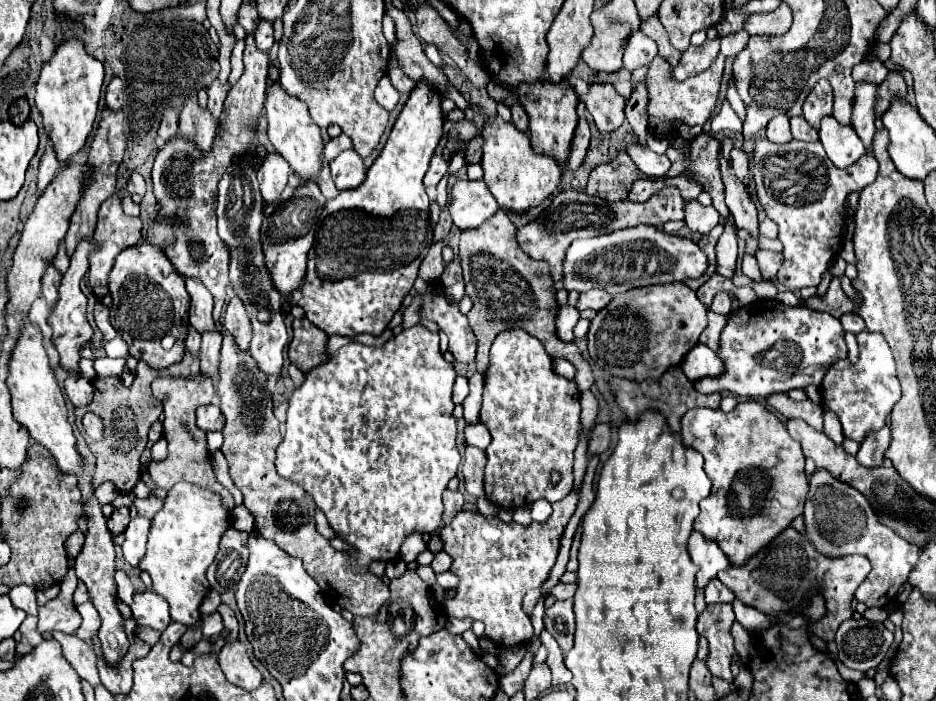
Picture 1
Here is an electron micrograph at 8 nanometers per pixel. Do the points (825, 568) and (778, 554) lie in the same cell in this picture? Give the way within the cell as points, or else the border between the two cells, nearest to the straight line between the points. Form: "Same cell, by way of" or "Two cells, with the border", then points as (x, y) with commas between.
Same cell, by way of (821, 569)

